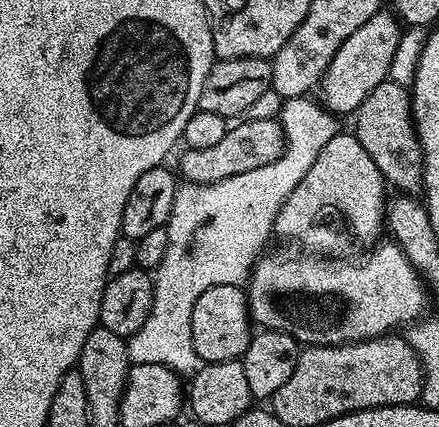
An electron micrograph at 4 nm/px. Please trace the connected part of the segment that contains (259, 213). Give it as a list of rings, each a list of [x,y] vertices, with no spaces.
[[[295,96],[281,103],[278,119],[284,131],[284,152],[270,166],[258,166],[258,170],[246,170],[246,174],[234,174],[230,178],[222,178],[213,184],[185,183],[177,187],[174,198],[174,210],[167,222],[168,245],[166,258],[154,270],[154,302],[150,306],[150,318],[142,322],[142,330],[127,337],[128,358],[132,364],[165,364],[181,378],[191,378],[202,361],[194,350],[194,338],[190,334],[190,318],[194,318],[194,302],[210,290],[210,286],[226,286],[227,284],[243,285],[252,275],[252,268],[265,251],[264,243],[274,232],[278,210],[286,202],[286,198],[306,178],[306,170],[314,166],[314,158],[322,154],[322,146],[330,142],[336,133],[341,131],[337,117],[316,104],[308,96]]]

